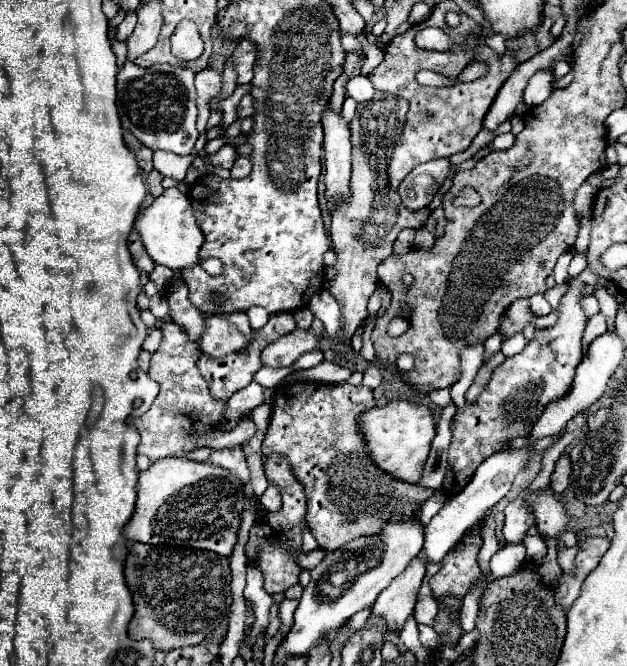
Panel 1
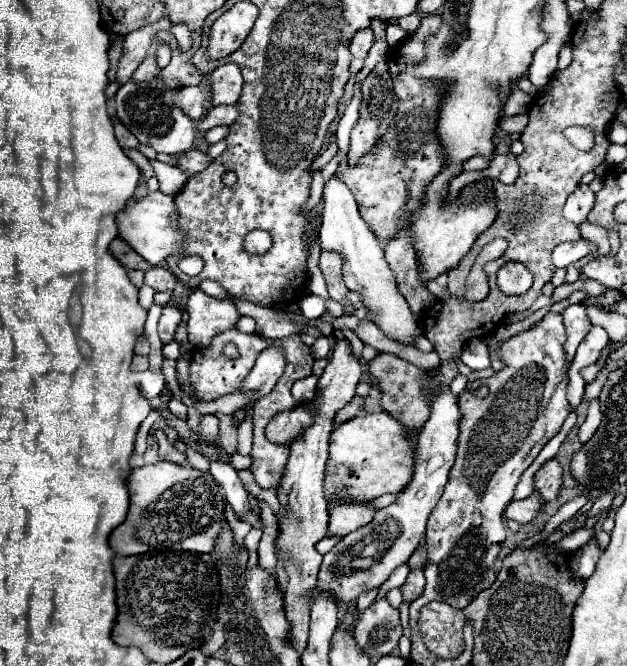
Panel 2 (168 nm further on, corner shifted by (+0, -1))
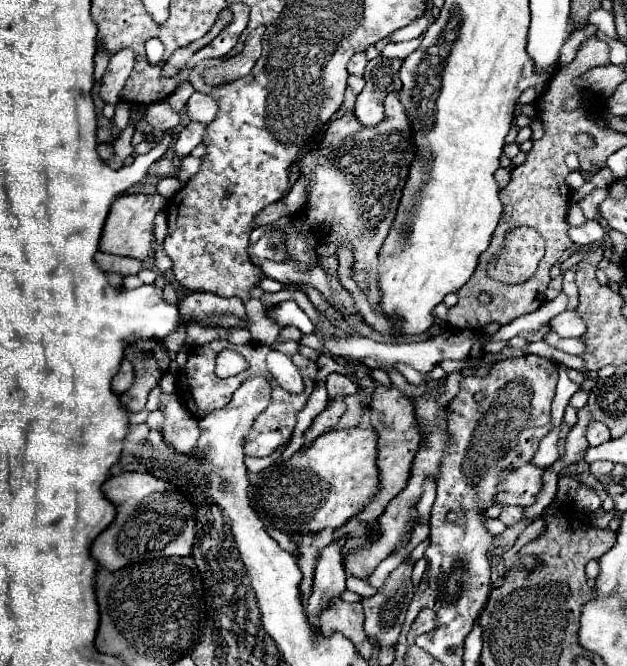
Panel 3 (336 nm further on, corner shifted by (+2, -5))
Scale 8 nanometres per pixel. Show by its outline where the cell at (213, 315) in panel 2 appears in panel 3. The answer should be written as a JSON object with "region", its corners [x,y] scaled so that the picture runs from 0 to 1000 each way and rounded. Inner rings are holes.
{"region":[[[300,438],[297,444],[290,444],[290,450],[284,453],[284,462],[290,465],[290,471],[306,474],[309,480],[322,483],[332,471],[341,468],[376,468],[392,474],[389,468],[389,456],[383,447],[354,447],[354,444],[341,444],[341,441],[322,441],[322,438]]]}

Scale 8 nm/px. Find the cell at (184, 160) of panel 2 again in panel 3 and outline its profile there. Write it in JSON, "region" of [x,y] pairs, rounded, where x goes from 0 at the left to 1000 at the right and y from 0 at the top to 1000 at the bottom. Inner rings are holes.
{"region":[[[255,237],[252,243],[246,243],[246,246],[236,252],[233,261],[236,261],[236,264],[252,264],[252,267],[281,264],[281,261],[284,261],[284,249],[281,249],[274,240],[268,240],[268,237]]]}

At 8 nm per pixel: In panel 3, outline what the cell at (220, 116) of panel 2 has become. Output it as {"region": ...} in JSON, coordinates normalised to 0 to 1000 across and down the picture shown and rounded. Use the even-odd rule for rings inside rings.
{"region":[[[300,186],[287,201],[284,201],[284,210],[278,213],[278,231],[284,237],[293,237],[306,228],[309,219],[316,219],[322,213],[322,204],[325,204],[325,192],[329,189],[316,189],[316,186]]]}

